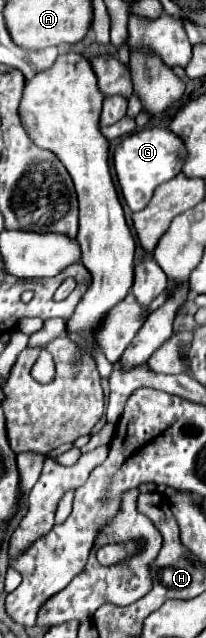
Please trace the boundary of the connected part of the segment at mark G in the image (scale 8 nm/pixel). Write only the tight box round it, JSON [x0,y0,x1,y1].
[113,127,187,211]

